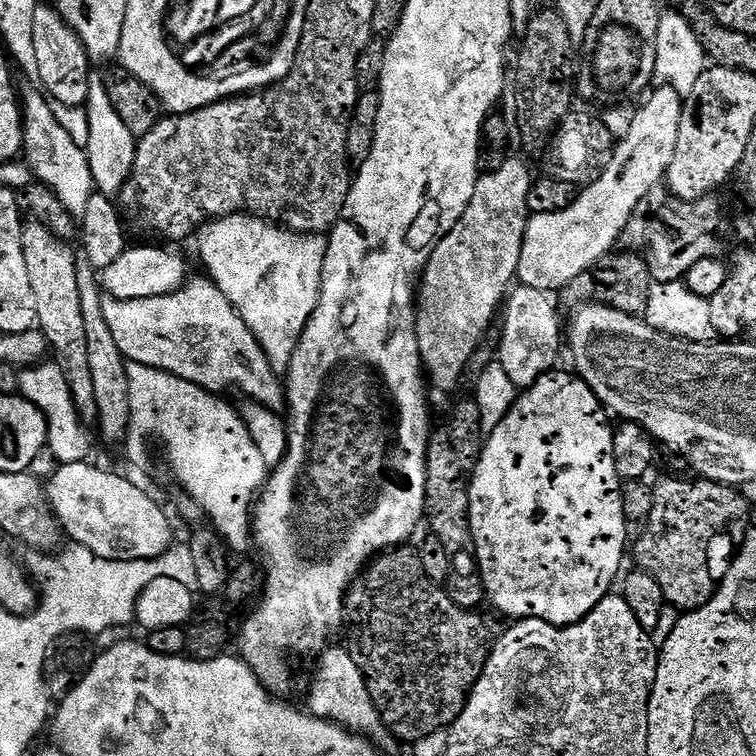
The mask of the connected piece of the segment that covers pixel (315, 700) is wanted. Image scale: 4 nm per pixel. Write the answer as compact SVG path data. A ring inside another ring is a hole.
M347 647L332 648L319 657L320 669L316 672L316 685L308 692L307 711L319 720L331 720L334 724L343 724L345 728L363 734L375 742L381 749L397 747L398 741L388 727L382 722L378 710L374 706L374 698L370 698L370 690L366 690L366 682L362 678L362 670L354 666L354 658Z

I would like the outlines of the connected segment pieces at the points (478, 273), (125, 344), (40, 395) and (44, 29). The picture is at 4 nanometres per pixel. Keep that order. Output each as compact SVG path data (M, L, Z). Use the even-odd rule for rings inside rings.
M509 158L502 166L498 166L498 170L483 173L483 175L477 179L476 185L474 186L474 198L470 198L470 206L466 206L462 218L458 218L454 230L450 230L450 234L446 234L446 238L442 238L442 242L438 242L434 254L430 254L428 265L424 267L424 274L420 277L418 295L416 297L416 337L418 338L418 350L420 351L420 363L423 371L430 381L431 387L433 384L440 392L455 393L457 391L459 379L466 370L471 355L474 354L474 350L478 349L488 329L493 327L495 320L492 319L494 319L495 316L497 319L498 313L501 311L502 305L505 303L514 281L517 279L516 271L518 270L518 258L522 258L522 242L524 241L526 226L530 219L528 195L532 189L533 179L533 173L528 173L527 166L524 165L522 161L516 160L516 158Z
M211 278L203 279L189 279L183 288L165 296L112 300L107 317L110 334L114 334L118 350L122 350L125 360L133 364L169 372L213 394L228 394L224 392L233 388L248 396L244 398L251 403L266 406L277 414L283 413L286 408L286 388L281 377L270 366L258 338L254 338L250 326L246 326L240 311L232 305L230 298L226 298L226 294L222 294L220 287Z
M42 362L38 365L28 366L20 372L19 393L30 401L48 422L49 453L52 452L60 464L85 463L91 456L92 442L86 430L87 425L77 414L73 396L69 392L69 384L65 375L62 374L60 365L55 362ZM49 363L49 364L48 364Z
M41 2L34 10L34 54L38 61L34 76L35 79L40 79L39 87L61 109L83 109L88 103L90 82L94 79L94 64L88 59L88 51L78 34L74 34L74 30L64 21L62 14L58 14L58 10L48 2Z

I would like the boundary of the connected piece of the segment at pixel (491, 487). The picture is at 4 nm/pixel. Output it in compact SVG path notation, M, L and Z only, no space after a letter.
M553 370L529 388L523 389L506 418L498 422L493 432L487 433L484 447L480 450L480 458L470 472L468 493L470 526L476 543L476 562L490 604L492 600L493 606L502 615L512 616L516 620L541 620L565 628L567 624L577 624L579 620L586 618L586 614L590 614L590 610L594 610L594 606L598 606L598 602L602 602L602 598L613 591L612 583L615 582L616 575L617 580L621 575L620 563L624 560L624 543L628 540L630 528L624 523L624 511L620 501L622 481L614 470L614 428L611 423L608 425L609 413L585 380L581 380L579 375L567 376L560 371Z

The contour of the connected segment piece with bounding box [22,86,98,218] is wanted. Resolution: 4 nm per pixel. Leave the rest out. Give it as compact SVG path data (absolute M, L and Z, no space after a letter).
M39 87L23 89L22 115L24 118L24 146L22 149L23 163L27 164L33 177L39 183L51 188L62 204L74 217L86 214L86 206L97 191L98 181L92 176L87 151L76 145L74 137L68 133L68 128L56 117L57 109L50 103L49 97Z

